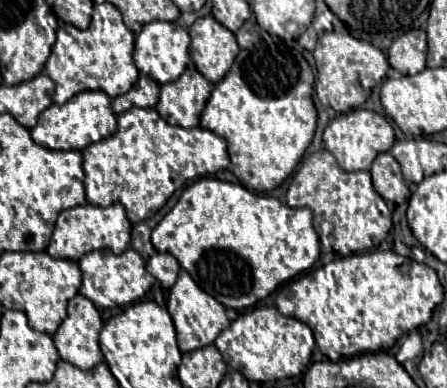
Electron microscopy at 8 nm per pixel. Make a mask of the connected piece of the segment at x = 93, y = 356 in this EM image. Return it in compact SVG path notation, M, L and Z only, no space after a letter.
M76 295L68 303L68 317L52 335L60 357L78 369L92 369L102 361L98 335L102 319L98 309L84 295Z

